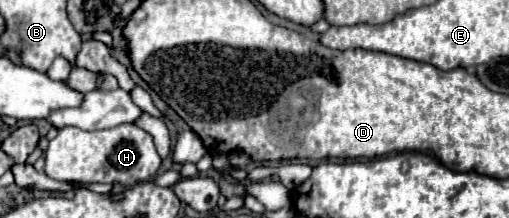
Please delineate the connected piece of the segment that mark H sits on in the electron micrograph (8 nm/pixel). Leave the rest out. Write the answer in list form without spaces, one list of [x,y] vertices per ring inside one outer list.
[[[132,123],[116,125],[102,131],[82,131],[76,127],[64,127],[48,143],[44,153],[44,173],[56,181],[80,181],[80,183],[120,183],[132,187],[142,181],[150,181],[158,167],[160,155],[152,137]]]

